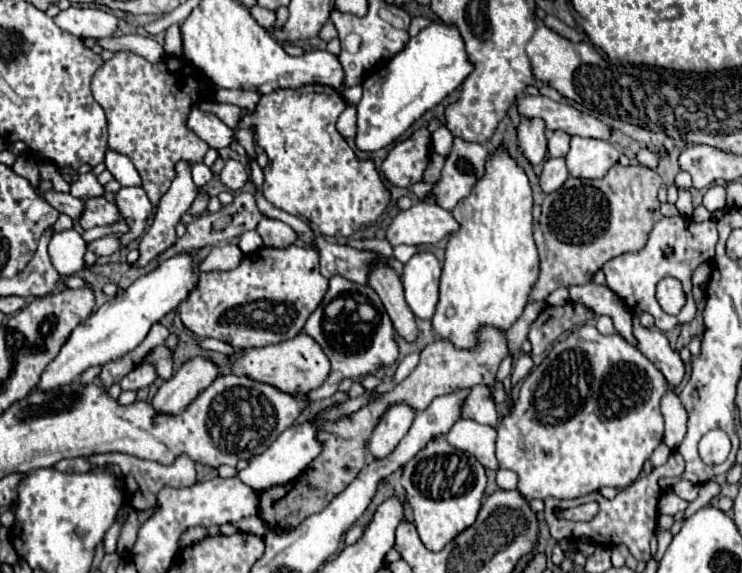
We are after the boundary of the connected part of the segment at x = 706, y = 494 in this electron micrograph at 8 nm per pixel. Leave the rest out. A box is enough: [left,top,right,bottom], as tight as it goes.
[685,480,721,518]

